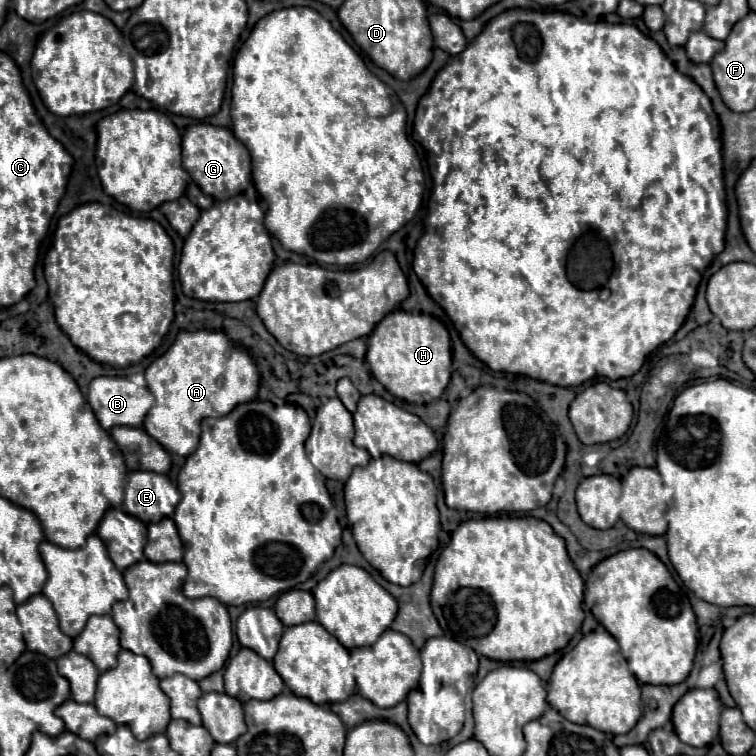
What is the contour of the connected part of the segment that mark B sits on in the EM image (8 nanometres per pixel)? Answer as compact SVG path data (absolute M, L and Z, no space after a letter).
M143 373L134 374L130 377L99 376L90 381L83 389L83 393L89 400L89 404L91 404L93 412L95 412L95 416L97 416L99 424L105 430L109 430L113 426L133 426L133 428L139 428L143 424L145 414L153 406L153 396L147 390Z

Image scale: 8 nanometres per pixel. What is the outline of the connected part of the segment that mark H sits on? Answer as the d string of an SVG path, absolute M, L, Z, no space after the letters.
M393 310L369 335L367 362L373 376L397 398L425 404L437 400L451 376L451 340L444 324L429 314Z

